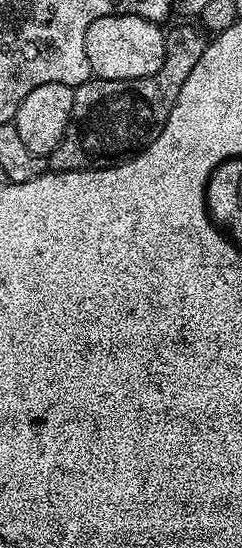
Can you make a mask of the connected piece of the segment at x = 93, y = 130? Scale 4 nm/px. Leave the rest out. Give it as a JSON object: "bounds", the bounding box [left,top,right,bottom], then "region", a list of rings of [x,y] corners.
{"bounds":[51,24,207,170],"region":[[[181,24],[165,35],[166,55],[162,67],[154,75],[139,79],[107,80],[90,77],[74,89],[74,104],[63,138],[51,155],[53,170],[102,170],[118,166],[137,154],[142,154],[163,132],[171,108],[175,108],[183,80],[191,76],[191,68],[199,64],[207,45],[204,29],[193,24]]]}

